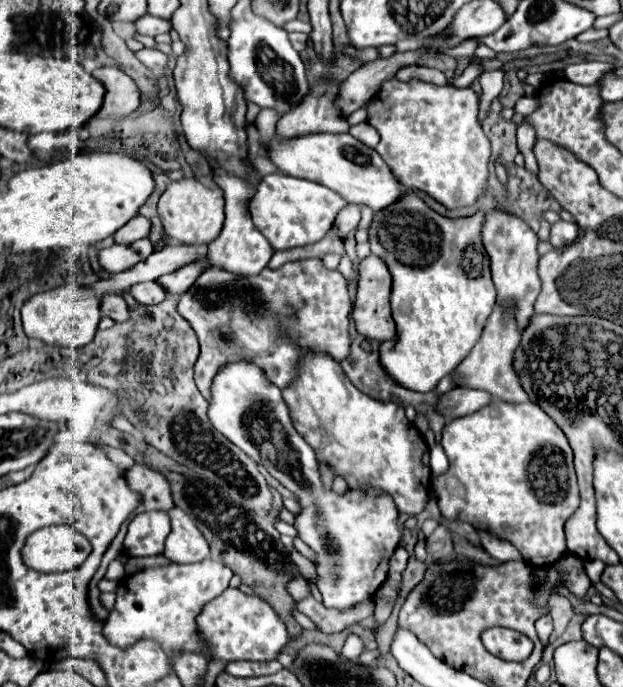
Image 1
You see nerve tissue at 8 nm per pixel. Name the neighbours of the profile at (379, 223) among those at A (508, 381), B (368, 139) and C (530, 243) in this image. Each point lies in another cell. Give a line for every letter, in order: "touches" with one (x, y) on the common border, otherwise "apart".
A: touches (478, 338)
B: apart
C: touches (488, 258)

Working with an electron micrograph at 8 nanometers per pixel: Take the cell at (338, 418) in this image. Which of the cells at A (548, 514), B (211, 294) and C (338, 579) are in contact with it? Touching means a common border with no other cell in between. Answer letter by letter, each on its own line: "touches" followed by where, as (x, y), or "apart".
A: touches (431, 483)
B: touches (300, 358)
C: touches (296, 428)

